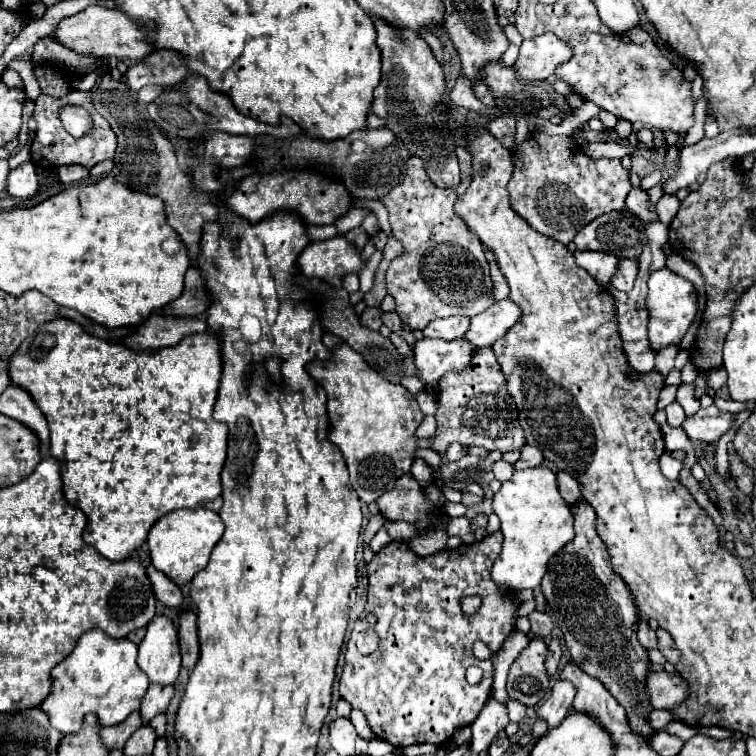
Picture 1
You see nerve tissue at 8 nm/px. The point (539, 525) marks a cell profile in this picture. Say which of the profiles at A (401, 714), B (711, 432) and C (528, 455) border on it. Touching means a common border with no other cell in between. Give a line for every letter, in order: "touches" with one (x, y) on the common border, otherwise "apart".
A: touches (493, 564)
B: apart
C: touches (528, 467)

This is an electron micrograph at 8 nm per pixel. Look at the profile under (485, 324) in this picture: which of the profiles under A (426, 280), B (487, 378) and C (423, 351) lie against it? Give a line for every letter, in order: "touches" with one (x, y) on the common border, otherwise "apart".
A: touches (483, 311)
B: touches (483, 346)
C: touches (468, 342)

